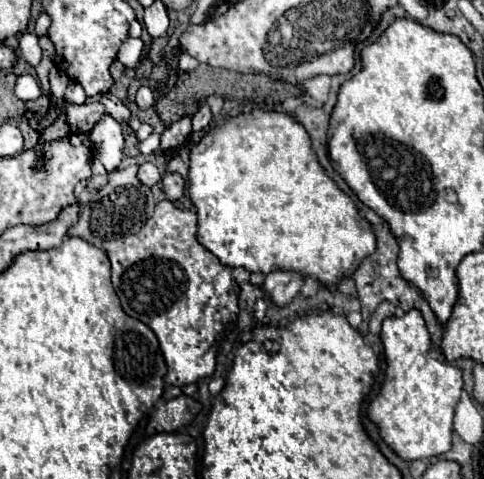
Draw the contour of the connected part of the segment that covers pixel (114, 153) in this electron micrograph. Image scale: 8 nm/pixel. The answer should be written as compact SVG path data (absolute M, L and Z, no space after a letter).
M103 115L103 119L93 127L91 141L95 143L97 159L107 171L115 171L123 163L123 131L121 123L117 123L111 115Z

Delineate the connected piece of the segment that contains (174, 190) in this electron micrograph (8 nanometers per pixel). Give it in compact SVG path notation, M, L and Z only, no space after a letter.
M167 173L163 177L163 193L165 193L165 199L177 201L179 197L183 197L183 191L185 191L185 179L179 173Z

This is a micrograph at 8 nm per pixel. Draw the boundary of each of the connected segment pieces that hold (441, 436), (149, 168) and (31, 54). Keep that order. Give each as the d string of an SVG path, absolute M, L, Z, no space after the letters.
M409 309L401 317L387 317L381 341L387 357L387 379L381 393L369 403L371 421L379 425L385 443L403 459L429 459L449 451L453 413L463 391L463 371L429 355L431 337L417 309Z
M143 163L139 167L139 181L147 187L153 187L155 183L161 181L161 171L153 163Z
M23 33L19 39L19 55L29 61L31 65L37 65L37 61L41 61L41 47L39 47L39 39L33 33Z

